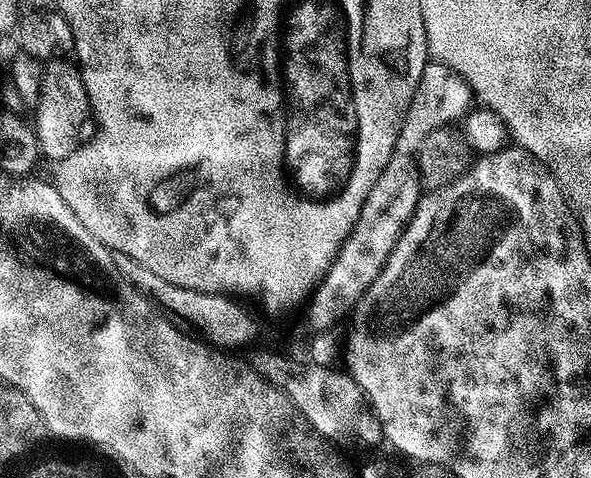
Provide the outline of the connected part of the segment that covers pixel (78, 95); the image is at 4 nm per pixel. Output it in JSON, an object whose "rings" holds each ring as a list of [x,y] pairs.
{"rings":[[[52,58],[44,63],[41,94],[39,101],[33,105],[33,127],[39,139],[39,151],[52,162],[61,161],[75,152],[84,139],[83,127],[86,126],[87,119],[90,121],[93,116],[89,94],[85,90],[83,73],[79,71],[78,63],[70,59],[59,59]]]}

